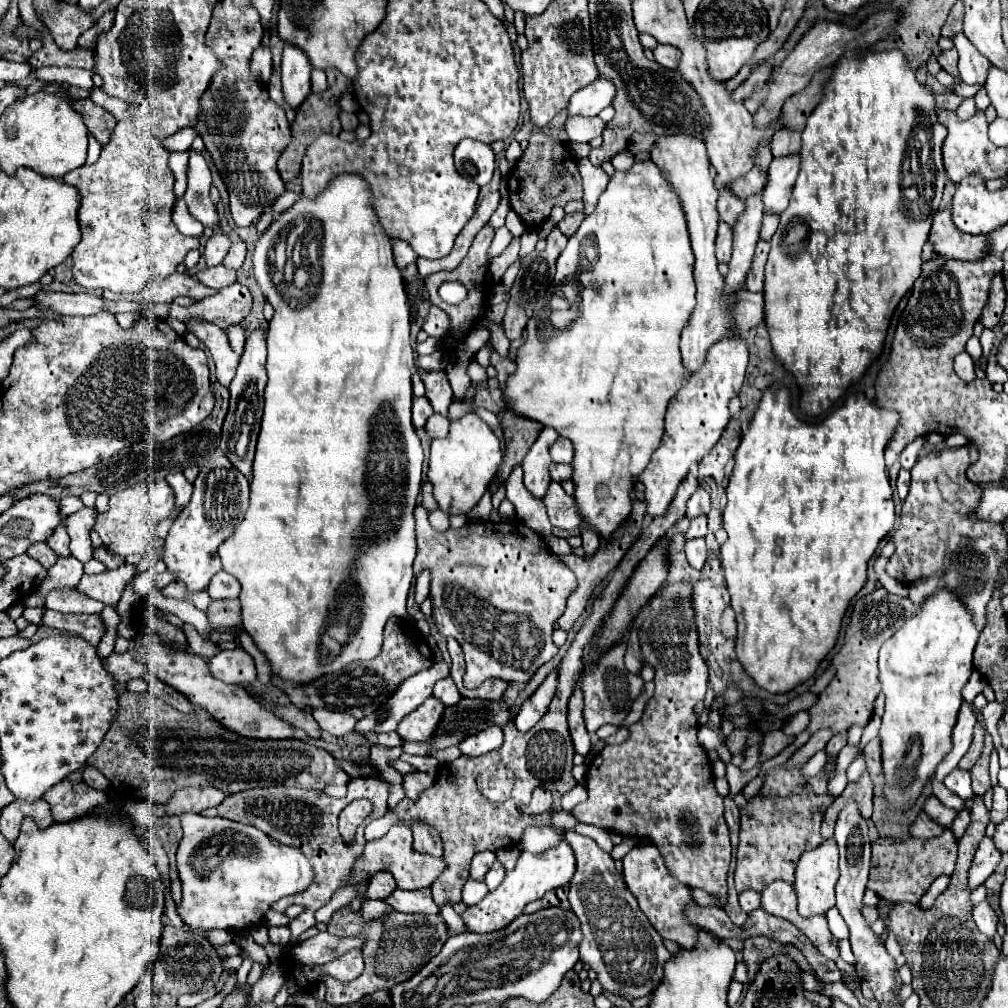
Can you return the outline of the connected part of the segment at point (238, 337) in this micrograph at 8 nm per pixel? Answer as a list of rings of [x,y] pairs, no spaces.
[[[230,326],[228,328],[228,340],[230,340],[230,346],[236,354],[242,354],[244,350],[244,342],[246,342],[246,332],[240,328],[240,326]]]

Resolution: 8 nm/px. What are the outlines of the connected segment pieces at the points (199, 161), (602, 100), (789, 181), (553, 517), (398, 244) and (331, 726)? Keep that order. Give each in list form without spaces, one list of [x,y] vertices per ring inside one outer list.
[[[188,148],[188,152],[190,152],[190,168],[188,168],[188,190],[184,194],[184,200],[194,218],[198,218],[204,226],[214,228],[218,224],[218,212],[208,198],[210,170],[202,154],[198,154],[194,148]]]
[[[598,76],[592,84],[580,88],[568,106],[568,114],[580,116],[598,116],[600,110],[612,104],[616,96],[616,86],[606,76]]]
[[[782,156],[772,160],[772,164],[768,166],[768,186],[762,194],[766,212],[780,214],[786,210],[798,172],[800,156]]]
[[[550,482],[550,488],[548,488],[542,502],[548,510],[552,526],[564,528],[564,530],[574,530],[582,524],[582,518],[576,512],[574,498],[568,496],[558,482]]]
[[[392,238],[390,242],[392,242],[392,252],[394,252],[394,262],[396,262],[396,266],[398,266],[400,270],[404,270],[408,264],[412,264],[412,262],[418,258],[418,256],[412,252],[412,248],[410,248],[408,242],[396,240],[396,238]]]
[[[324,708],[312,710],[312,716],[320,724],[320,728],[326,730],[328,734],[332,734],[332,736],[350,734],[354,730],[354,724],[356,724],[354,716],[348,716],[348,714],[342,714],[342,712],[330,712],[330,710],[324,710]]]

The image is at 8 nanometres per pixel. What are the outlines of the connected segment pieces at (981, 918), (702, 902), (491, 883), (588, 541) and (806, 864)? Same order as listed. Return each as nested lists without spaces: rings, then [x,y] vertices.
[[[984,900],[984,902],[980,902],[980,904],[976,904],[974,906],[974,922],[976,922],[976,926],[978,926],[978,930],[982,932],[982,934],[986,934],[986,936],[994,936],[996,934],[996,924],[998,924],[998,916],[994,914],[994,910],[990,908],[990,904],[988,904],[988,900]]]
[[[693,889],[693,899],[700,906],[714,905],[716,906],[716,897],[708,894],[702,889]]]
[[[496,860],[494,864],[492,864],[492,868],[488,870],[488,874],[486,874],[486,884],[488,884],[488,888],[490,890],[494,890],[494,888],[498,888],[498,884],[504,880],[504,874],[506,874],[506,868]]]
[[[582,526],[582,548],[586,552],[586,556],[592,556],[592,552],[596,552],[596,548],[600,548],[600,538],[594,530],[590,530],[588,526]]]
[[[826,840],[816,850],[804,852],[796,866],[796,880],[794,880],[794,892],[798,896],[798,914],[802,918],[810,918],[816,914],[826,914],[830,908],[834,908],[836,880],[838,880],[838,846],[834,840]]]

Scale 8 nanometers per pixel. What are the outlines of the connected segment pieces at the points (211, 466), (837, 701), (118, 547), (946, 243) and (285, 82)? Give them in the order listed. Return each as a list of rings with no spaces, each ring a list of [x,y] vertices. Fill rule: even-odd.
[[[226,456],[210,460],[194,480],[194,492],[184,508],[174,520],[166,542],[162,560],[170,572],[174,572],[176,582],[184,582],[184,586],[192,592],[206,590],[210,578],[222,570],[222,562],[218,558],[218,546],[236,532],[236,526],[244,520],[248,510],[248,480],[242,472],[236,472],[232,462]]]
[[[878,588],[876,592],[860,598],[854,604],[850,628],[846,632],[846,642],[842,650],[832,658],[832,666],[836,666],[836,678],[818,696],[818,702],[808,710],[810,714],[808,732],[814,734],[822,728],[832,728],[838,734],[854,724],[860,726],[868,724],[874,710],[874,700],[880,692],[878,650],[914,614],[916,614],[916,606],[910,602],[910,598],[888,594],[884,588]]]
[[[148,478],[136,486],[120,490],[110,496],[110,510],[96,520],[94,530],[100,534],[104,546],[122,558],[132,554],[144,554],[146,546],[152,542],[156,534],[156,524],[174,508],[174,492],[162,478]],[[124,516],[124,522],[122,522]]]
[[[944,208],[934,214],[930,242],[934,244],[936,254],[952,256],[956,260],[980,260],[984,258],[984,244],[988,236],[968,236],[952,224],[950,208]]]
[[[292,44],[284,46],[282,54],[282,94],[286,104],[296,110],[310,94],[312,66],[302,50]]]

